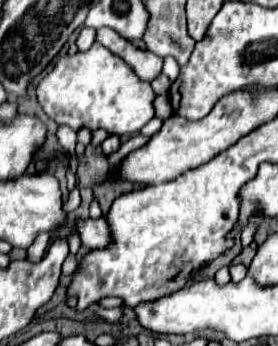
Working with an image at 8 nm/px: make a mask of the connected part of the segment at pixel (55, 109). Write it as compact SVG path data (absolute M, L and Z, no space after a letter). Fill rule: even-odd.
M98 42L86 52L62 56L50 74L36 86L36 96L42 110L56 124L70 126L72 130L104 128L118 136L130 136L140 132L140 128L154 118L152 102L156 94L150 88L150 82L140 80L120 56ZM108 106L114 110L106 110Z

